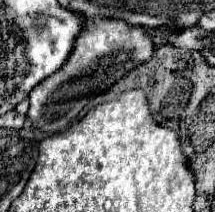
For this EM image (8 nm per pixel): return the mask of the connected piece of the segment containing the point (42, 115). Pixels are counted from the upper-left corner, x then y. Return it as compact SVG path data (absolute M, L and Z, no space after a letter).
M86 18L86 26L86 34L78 38L74 54L70 62L66 62L64 70L58 70L54 78L46 78L46 82L40 82L30 92L26 118L42 132L64 130L80 114L80 100L90 100L92 96L104 92L128 74L128 70L152 58L154 46L150 46L150 38L146 38L144 28L140 26L128 26L126 22L118 22L114 18Z

